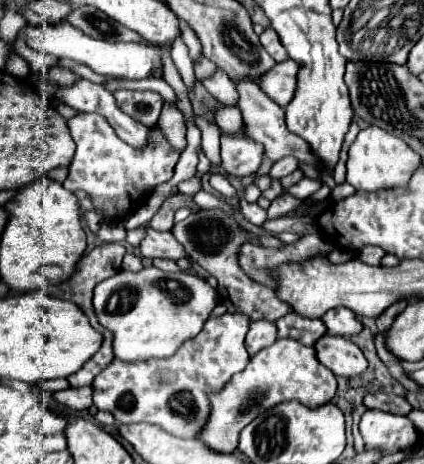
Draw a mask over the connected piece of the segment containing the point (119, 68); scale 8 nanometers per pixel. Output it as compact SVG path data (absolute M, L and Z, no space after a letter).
M69 22L65 26L53 26L53 28L33 28L25 26L21 30L21 36L33 46L35 50L41 50L45 54L51 54L55 58L71 58L77 62L87 64L91 70L105 74L105 76L115 76L115 78L127 78L127 80L137 80L137 78L149 78L151 72L161 66L159 58L159 48L157 46L145 46L145 44L127 44L127 42L99 42L95 38L89 38L87 34L81 34Z

